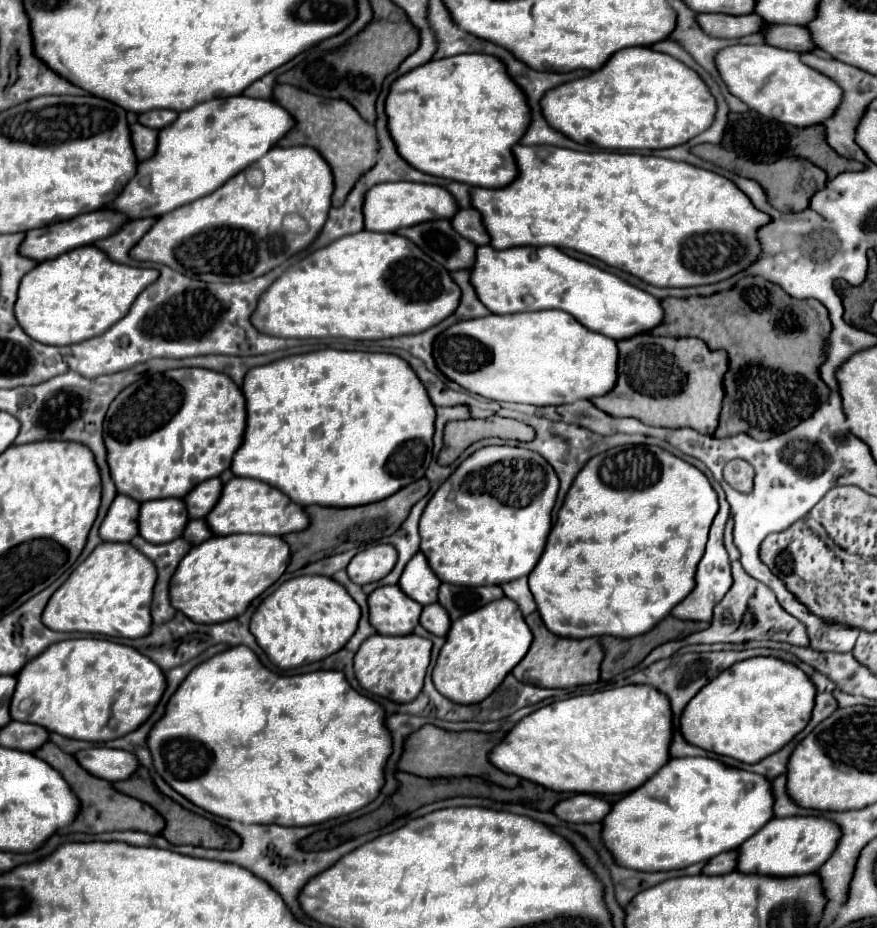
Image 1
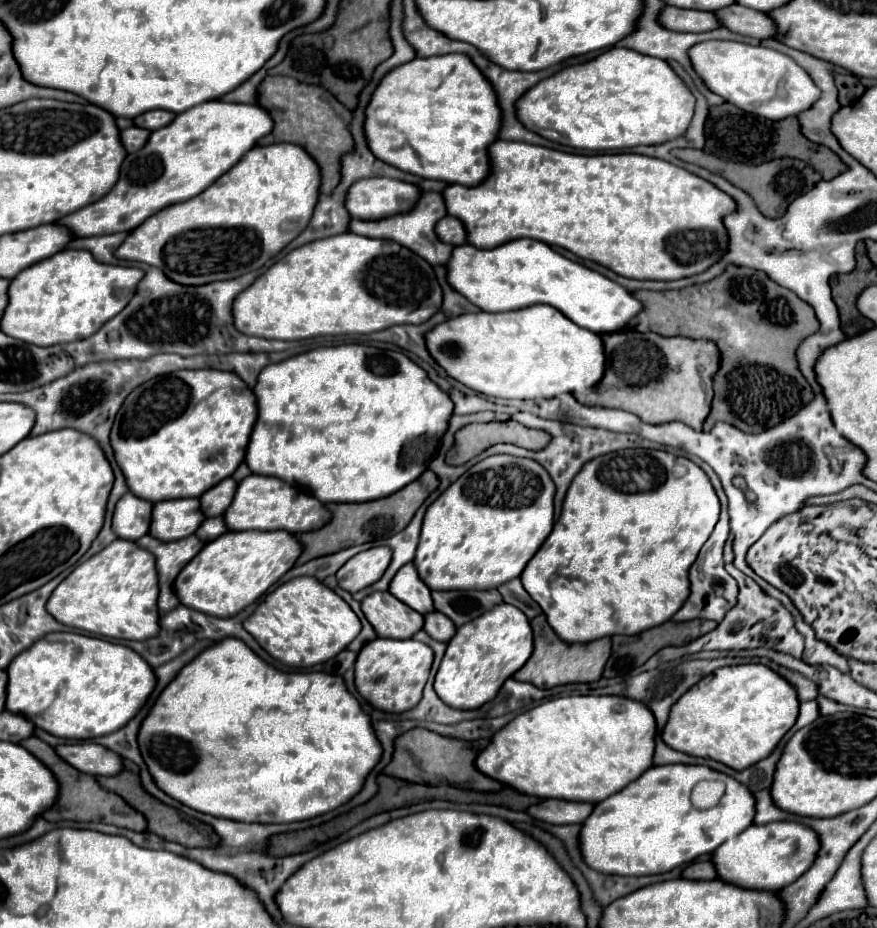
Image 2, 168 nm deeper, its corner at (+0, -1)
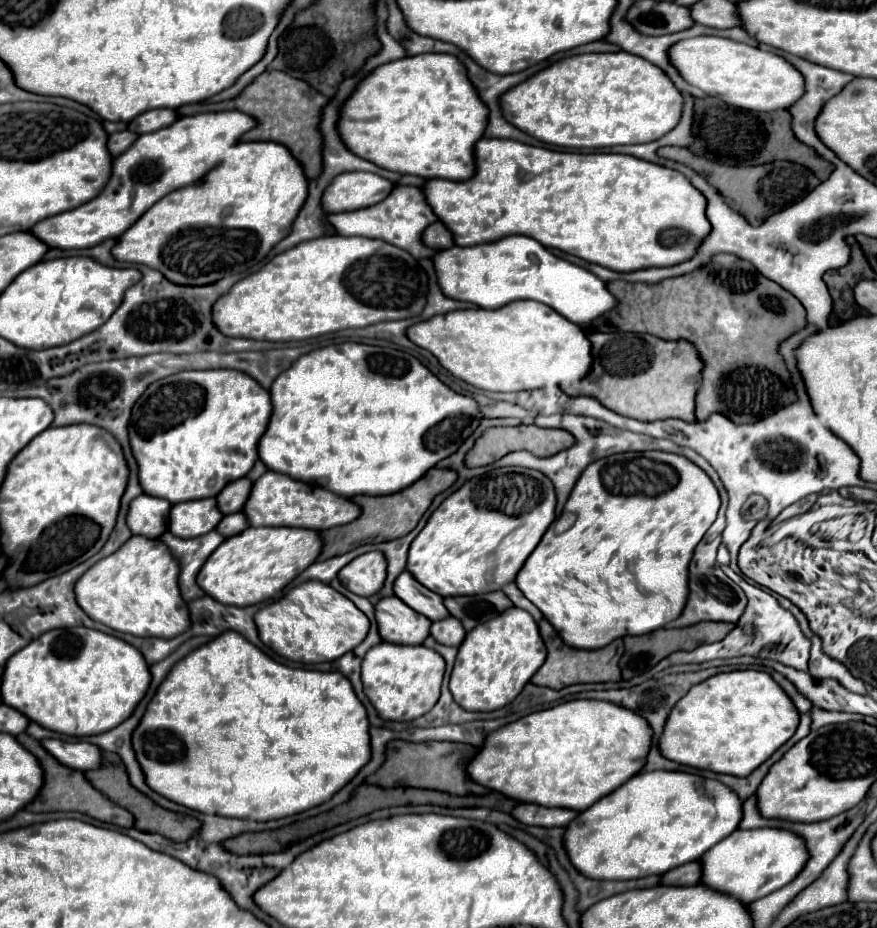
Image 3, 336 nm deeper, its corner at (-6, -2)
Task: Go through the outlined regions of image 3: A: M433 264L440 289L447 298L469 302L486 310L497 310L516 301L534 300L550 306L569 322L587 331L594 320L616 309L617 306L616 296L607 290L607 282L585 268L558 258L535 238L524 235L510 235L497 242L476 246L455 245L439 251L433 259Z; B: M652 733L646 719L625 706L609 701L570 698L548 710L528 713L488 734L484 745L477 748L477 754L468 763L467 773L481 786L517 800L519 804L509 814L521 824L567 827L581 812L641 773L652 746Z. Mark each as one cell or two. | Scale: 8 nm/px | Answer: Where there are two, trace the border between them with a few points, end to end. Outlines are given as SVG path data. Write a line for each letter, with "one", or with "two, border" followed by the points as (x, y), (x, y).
A: one
B: two, border (519, 803), (535, 802), (541, 805), (568, 807), (580, 812)

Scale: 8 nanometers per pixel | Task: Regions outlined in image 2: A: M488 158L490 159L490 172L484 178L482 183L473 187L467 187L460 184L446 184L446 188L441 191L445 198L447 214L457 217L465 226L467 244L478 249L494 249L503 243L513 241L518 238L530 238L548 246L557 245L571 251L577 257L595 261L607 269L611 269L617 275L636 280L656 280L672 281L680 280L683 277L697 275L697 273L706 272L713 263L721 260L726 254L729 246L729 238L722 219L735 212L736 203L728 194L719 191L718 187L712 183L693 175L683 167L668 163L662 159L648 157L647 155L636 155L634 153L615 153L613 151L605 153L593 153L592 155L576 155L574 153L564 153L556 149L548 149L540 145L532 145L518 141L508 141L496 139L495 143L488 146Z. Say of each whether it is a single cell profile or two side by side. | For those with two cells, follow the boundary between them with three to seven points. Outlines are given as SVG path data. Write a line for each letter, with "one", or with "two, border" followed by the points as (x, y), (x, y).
A: one

